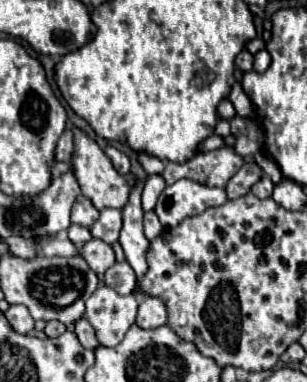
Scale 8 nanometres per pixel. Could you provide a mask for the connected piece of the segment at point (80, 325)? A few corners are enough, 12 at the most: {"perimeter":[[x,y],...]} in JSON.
{"perimeter":[[87,318],[75,322],[75,334],[85,348],[99,346]]}

